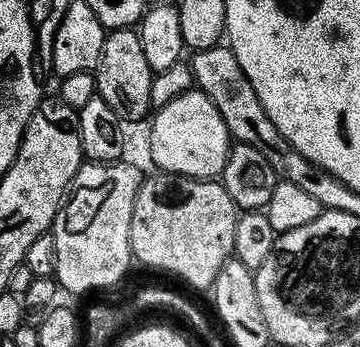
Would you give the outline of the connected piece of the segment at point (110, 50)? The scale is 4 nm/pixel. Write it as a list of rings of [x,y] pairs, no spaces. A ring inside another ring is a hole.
[[[123,28],[107,33],[96,71],[96,94],[105,100],[108,108],[112,108],[112,112],[116,112],[123,123],[138,122],[146,113],[151,113],[150,97],[154,75],[154,70],[148,68],[144,48],[140,48],[137,29]]]

